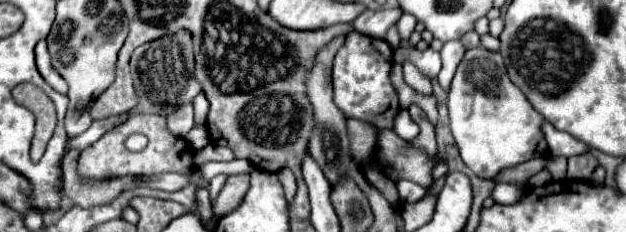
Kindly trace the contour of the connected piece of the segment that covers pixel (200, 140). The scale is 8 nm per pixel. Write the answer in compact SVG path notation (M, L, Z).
M194 127L186 137L184 137L192 149L202 149L210 143L210 137L208 137L208 131L206 127Z

